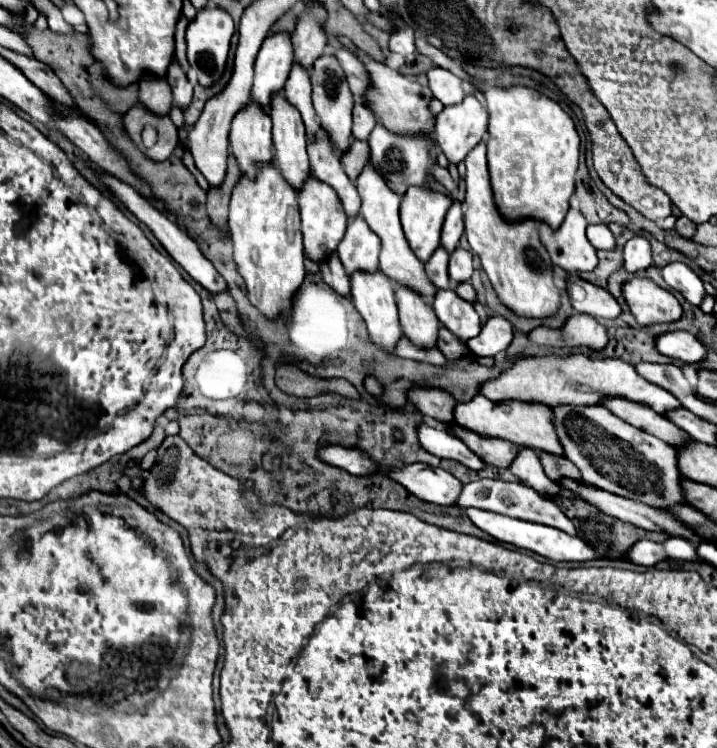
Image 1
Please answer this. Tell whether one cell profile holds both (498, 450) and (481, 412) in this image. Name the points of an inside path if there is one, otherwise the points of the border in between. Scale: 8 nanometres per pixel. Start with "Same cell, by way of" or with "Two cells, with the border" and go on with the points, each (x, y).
Two cells, with the border (454, 422), (461, 425), (461, 428), (469, 429), (469, 432), (477, 433), (479, 436), (497, 437), (501, 440), (512, 442), (517, 446)

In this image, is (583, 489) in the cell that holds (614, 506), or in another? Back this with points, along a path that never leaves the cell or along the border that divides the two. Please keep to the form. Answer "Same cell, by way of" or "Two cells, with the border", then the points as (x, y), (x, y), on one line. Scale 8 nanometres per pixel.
Same cell, by way of (599, 498)

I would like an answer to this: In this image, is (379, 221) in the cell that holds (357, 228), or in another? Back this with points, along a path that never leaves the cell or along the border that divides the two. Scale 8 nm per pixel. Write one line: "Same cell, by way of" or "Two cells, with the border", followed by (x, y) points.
Two cells, with the border (359, 214), (366, 220), (366, 223), (368, 223), (369, 228), (374, 233), (376, 233), (376, 235), (381, 239), (379, 270)

